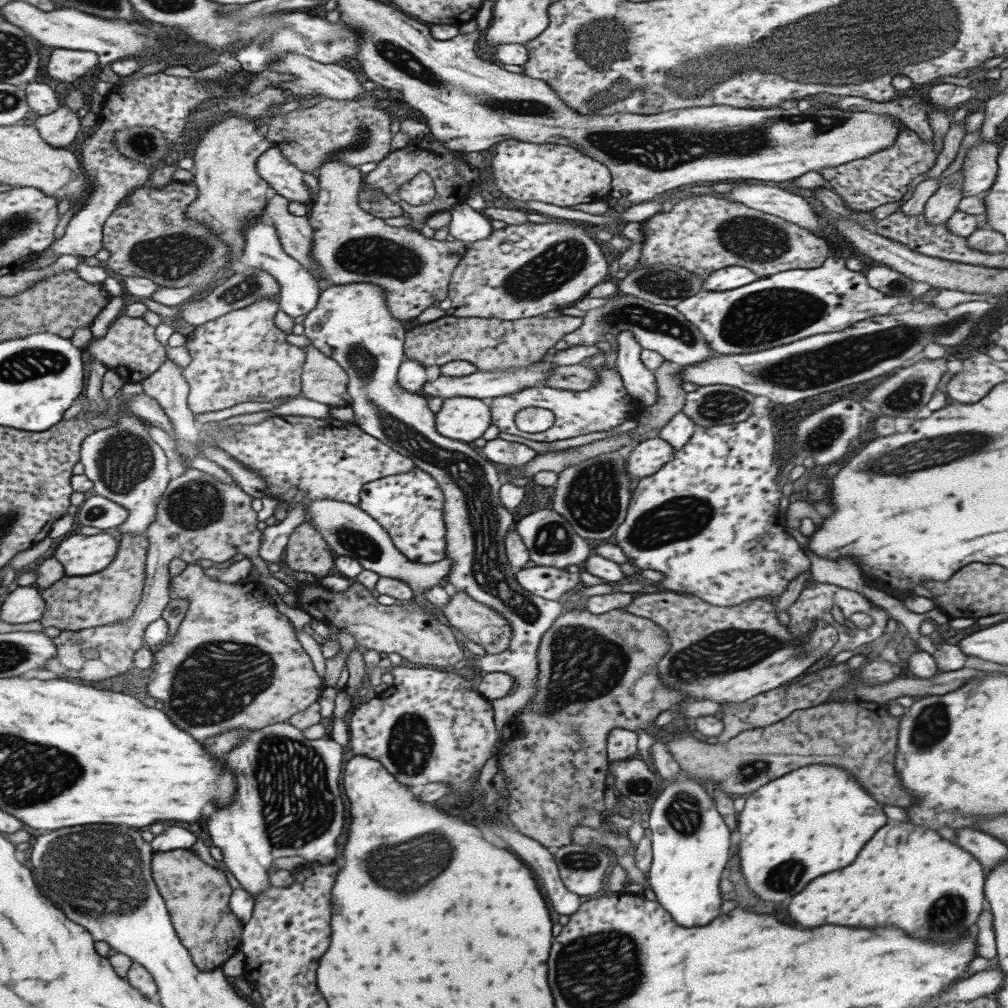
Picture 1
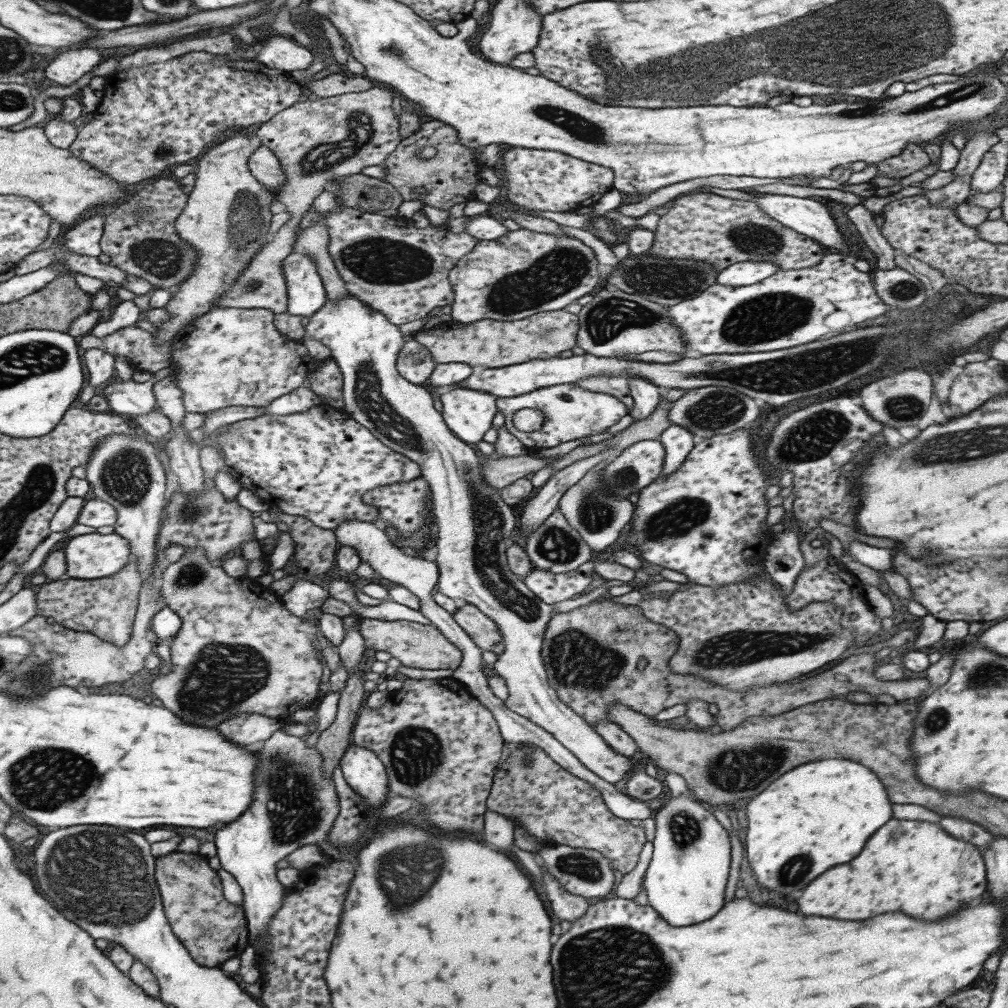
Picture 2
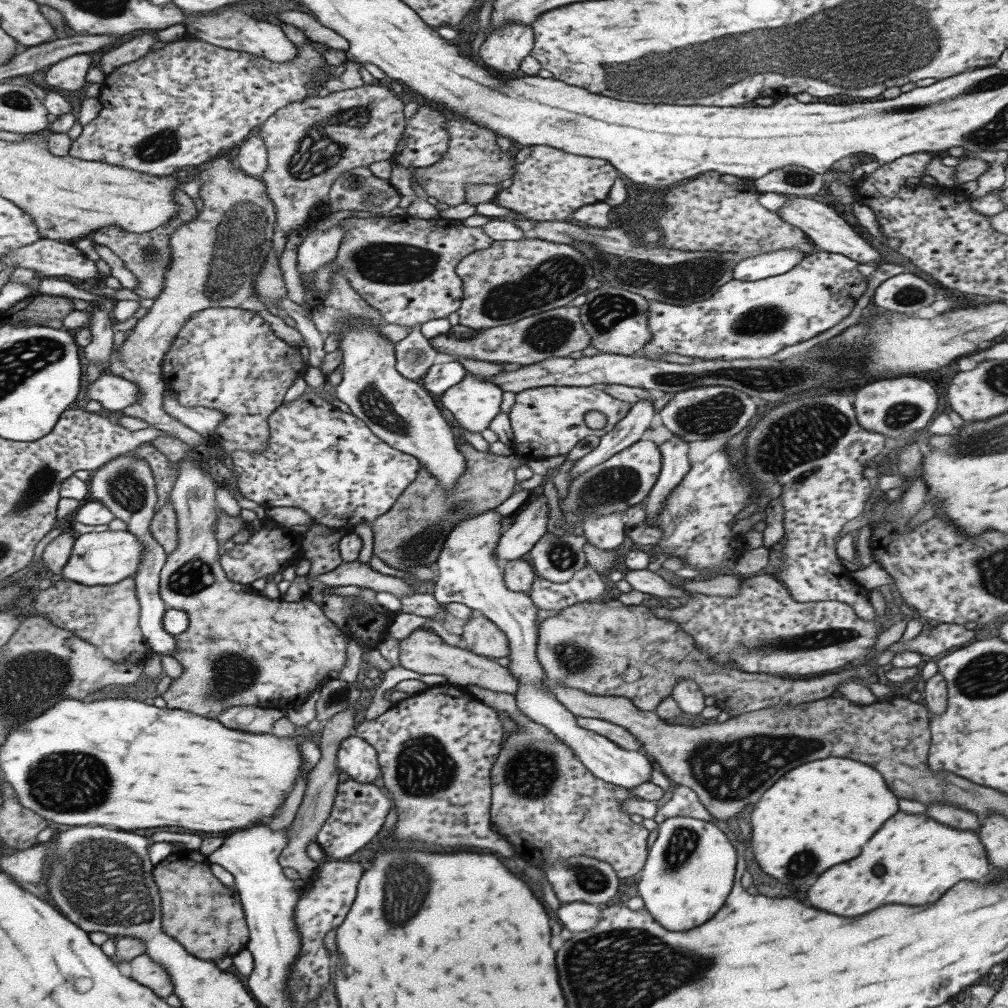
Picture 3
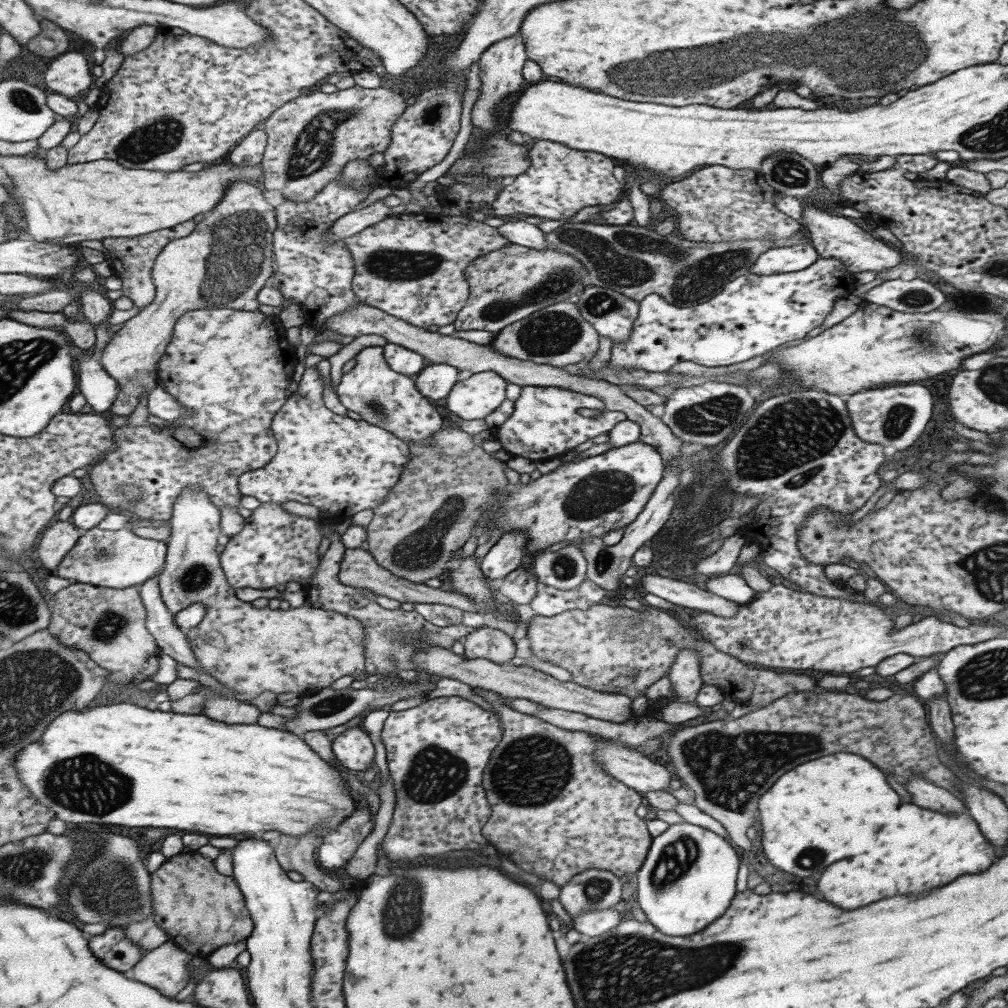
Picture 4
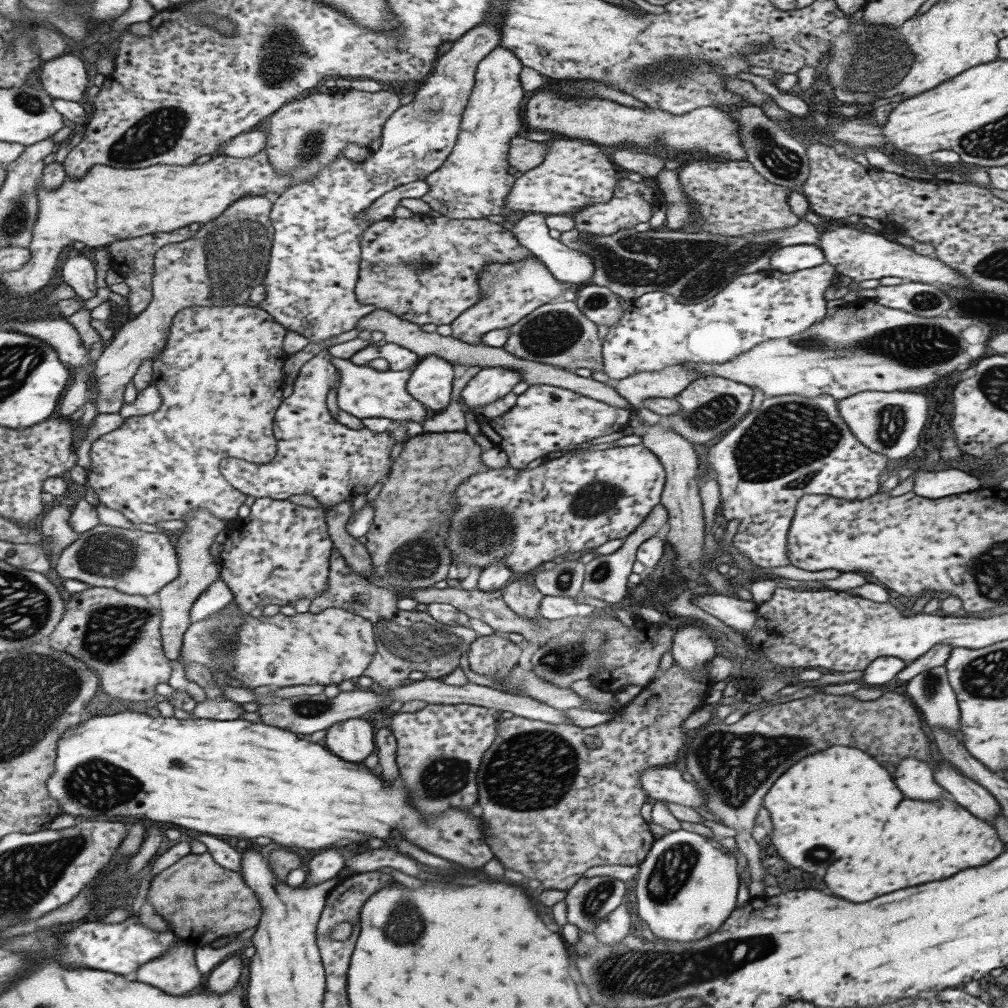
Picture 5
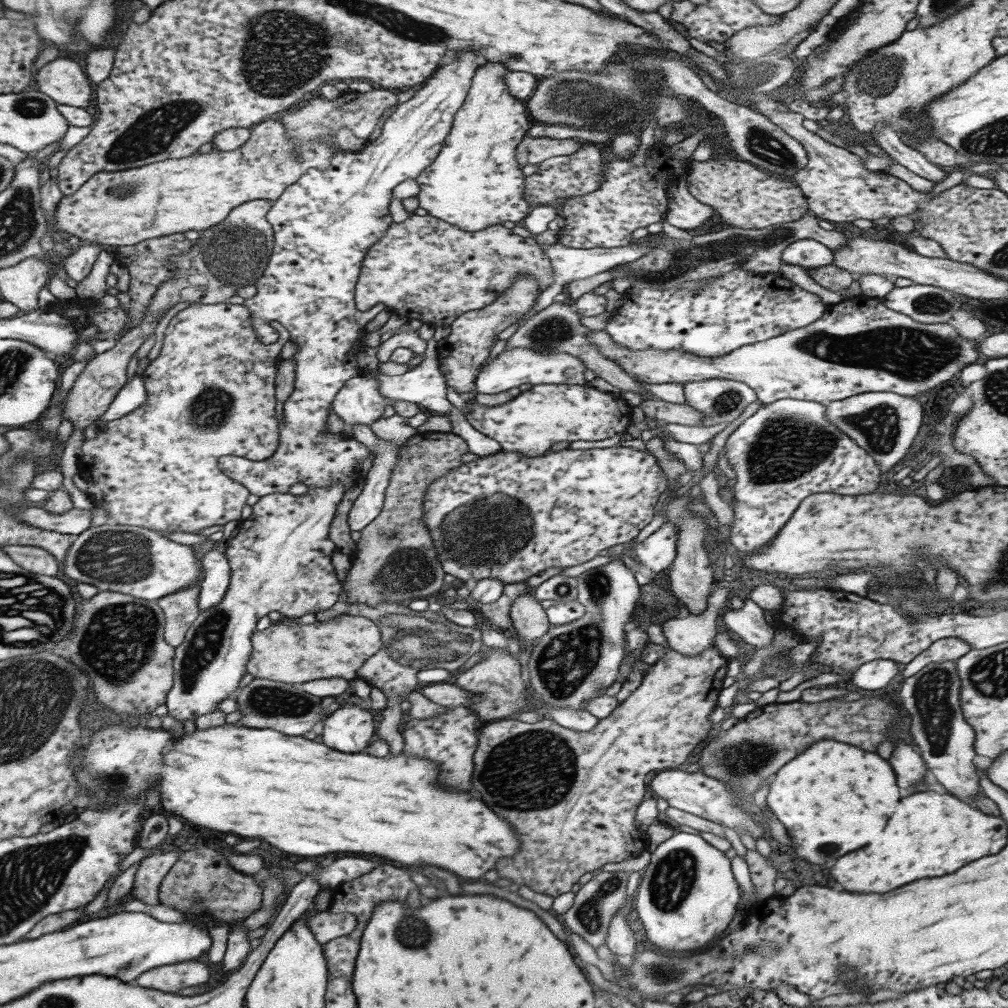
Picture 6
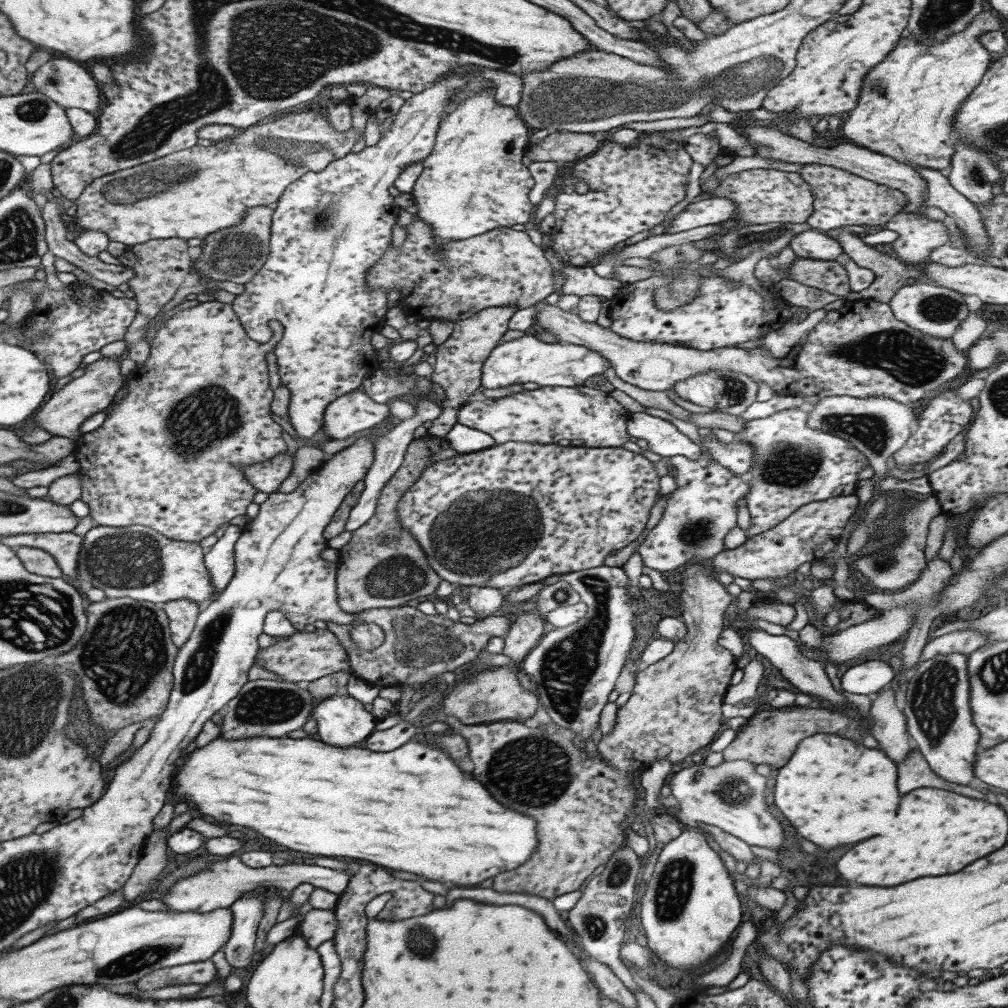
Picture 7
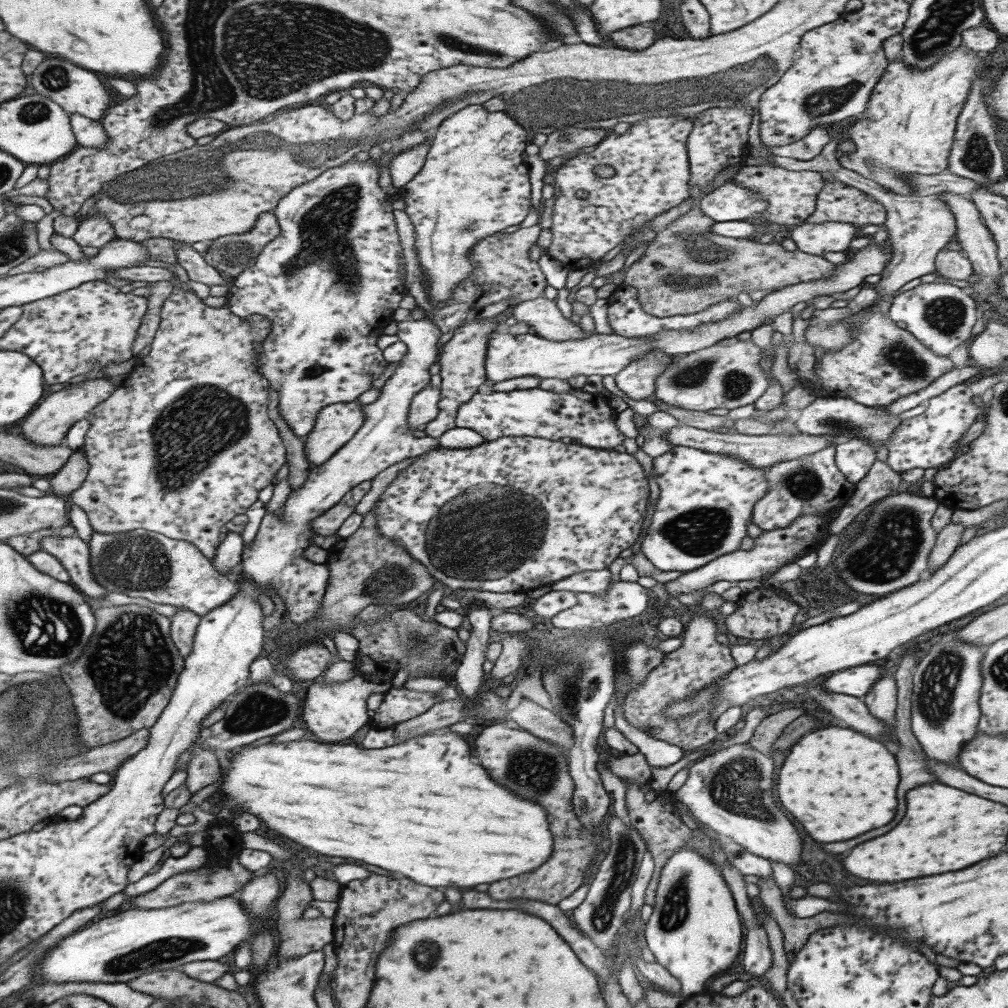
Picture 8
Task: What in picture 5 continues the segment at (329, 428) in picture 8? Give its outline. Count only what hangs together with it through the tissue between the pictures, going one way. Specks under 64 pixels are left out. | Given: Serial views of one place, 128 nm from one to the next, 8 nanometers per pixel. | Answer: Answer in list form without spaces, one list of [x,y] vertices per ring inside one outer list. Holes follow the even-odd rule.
[[[332,358],[340,373],[340,385],[337,389],[337,405],[339,410],[352,414],[357,419],[362,418],[389,418],[393,422],[412,420],[422,425],[426,421],[427,408],[415,400],[406,391],[406,382],[412,370],[378,371],[370,366],[357,366],[349,359]]]

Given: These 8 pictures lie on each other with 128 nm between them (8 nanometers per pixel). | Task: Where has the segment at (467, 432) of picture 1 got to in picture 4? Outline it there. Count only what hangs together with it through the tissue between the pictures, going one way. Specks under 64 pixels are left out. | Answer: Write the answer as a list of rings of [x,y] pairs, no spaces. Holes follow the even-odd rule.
[[[496,372],[471,373],[460,378],[446,398],[450,412],[464,420],[485,419],[506,397],[508,381]]]

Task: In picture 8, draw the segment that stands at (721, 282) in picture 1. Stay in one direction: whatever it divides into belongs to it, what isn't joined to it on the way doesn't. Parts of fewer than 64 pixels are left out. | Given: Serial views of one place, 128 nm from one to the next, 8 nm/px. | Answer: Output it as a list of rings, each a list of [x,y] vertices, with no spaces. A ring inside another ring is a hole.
[[[846,221],[806,222],[796,225],[788,236],[794,240],[799,251],[824,256],[826,252],[848,252],[857,229],[857,225]]]

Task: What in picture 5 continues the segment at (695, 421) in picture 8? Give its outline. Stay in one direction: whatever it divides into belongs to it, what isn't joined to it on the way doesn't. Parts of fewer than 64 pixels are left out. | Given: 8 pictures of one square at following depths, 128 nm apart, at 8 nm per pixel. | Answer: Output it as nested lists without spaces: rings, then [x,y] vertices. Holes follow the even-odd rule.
[[[559,299],[543,304],[508,329],[510,330],[510,337],[504,348],[511,356],[566,370],[579,368],[586,368],[592,372],[602,372],[603,370],[602,341],[597,334],[597,325],[582,314],[574,300]]]

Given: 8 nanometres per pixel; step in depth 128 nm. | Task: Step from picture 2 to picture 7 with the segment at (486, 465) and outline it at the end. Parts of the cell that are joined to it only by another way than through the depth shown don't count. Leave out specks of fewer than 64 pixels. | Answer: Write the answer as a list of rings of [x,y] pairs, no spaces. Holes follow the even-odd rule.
[[[428,434],[419,439],[412,440],[410,446],[407,448],[401,468],[398,468],[398,471],[388,481],[387,486],[382,489],[382,493],[378,497],[376,511],[374,511],[372,518],[360,528],[353,530],[350,541],[342,548],[337,549],[339,556],[338,573],[336,573],[337,604],[344,612],[354,614],[354,612],[362,612],[362,610],[370,608],[404,607],[408,601],[416,600],[417,598],[422,598],[422,596],[428,596],[428,594],[436,592],[441,578],[428,564],[427,556],[424,554],[422,548],[420,548],[420,544],[414,540],[414,536],[408,530],[404,530],[402,524],[398,522],[398,501],[400,501],[402,493],[410,488],[410,485],[414,485],[414,481],[422,475],[425,468],[429,464],[436,462],[428,460],[428,457],[439,450],[448,450],[448,448],[450,448],[450,444],[446,442],[444,437],[437,438]]]

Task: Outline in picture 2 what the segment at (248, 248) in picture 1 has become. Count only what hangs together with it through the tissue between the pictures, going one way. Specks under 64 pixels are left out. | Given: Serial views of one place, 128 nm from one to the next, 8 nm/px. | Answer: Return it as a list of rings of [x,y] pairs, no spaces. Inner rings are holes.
[[[292,252],[284,259],[284,280],[288,293],[288,313],[310,317],[327,302],[316,261],[306,253]]]

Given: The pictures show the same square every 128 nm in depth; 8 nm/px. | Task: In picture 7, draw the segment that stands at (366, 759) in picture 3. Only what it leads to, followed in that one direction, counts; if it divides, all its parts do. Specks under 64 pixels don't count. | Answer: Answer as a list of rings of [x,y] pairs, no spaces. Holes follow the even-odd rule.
[[[346,691],[320,698],[312,714],[318,728],[314,736],[332,746],[362,743],[376,728],[375,716],[364,705]]]

